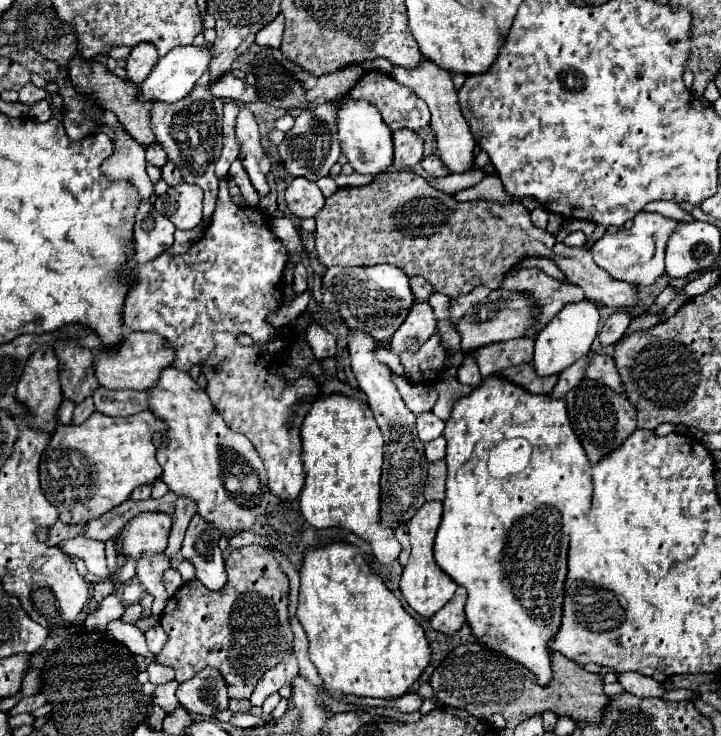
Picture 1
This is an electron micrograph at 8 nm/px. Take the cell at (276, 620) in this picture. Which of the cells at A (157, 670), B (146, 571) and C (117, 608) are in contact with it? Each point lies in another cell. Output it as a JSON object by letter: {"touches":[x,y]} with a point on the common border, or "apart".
{"A":{"touches":[168,666]},"B":{"touches":[165,606]},"C":"apart"}

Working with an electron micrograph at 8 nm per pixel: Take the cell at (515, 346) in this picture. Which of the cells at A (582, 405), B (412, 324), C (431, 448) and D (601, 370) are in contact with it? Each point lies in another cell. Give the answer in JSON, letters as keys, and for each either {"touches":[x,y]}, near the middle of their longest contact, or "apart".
{"A":"apart","B":"apart","C":"apart","D":"apart"}

